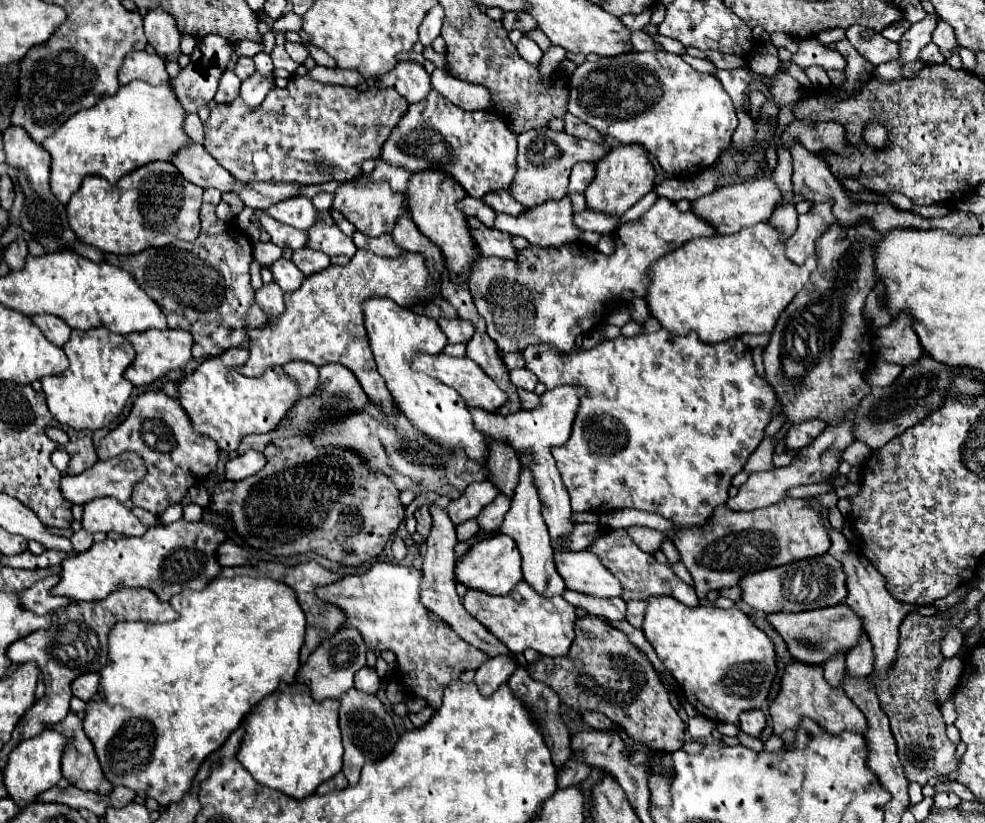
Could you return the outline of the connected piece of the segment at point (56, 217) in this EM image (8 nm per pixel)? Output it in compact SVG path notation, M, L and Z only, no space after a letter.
M9 126L3 132L3 140L5 140L5 154L7 154L5 162L9 166L7 172L13 180L13 190L15 190L15 202L13 208L9 210L9 222L19 224L23 230L27 230L37 242L41 242L47 248L47 252L63 250L65 244L71 244L77 238L69 230L65 206L57 202L49 190L51 158L47 150L41 144L33 142L31 136L21 126Z

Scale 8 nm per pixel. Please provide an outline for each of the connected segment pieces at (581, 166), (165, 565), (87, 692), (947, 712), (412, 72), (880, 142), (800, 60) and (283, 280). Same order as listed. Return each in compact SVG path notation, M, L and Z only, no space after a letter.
M579 162L571 170L571 182L569 182L569 192L585 192L585 188L591 184L595 178L595 164L589 162Z
M185 520L167 526L151 526L141 538L107 538L93 544L87 552L63 560L61 580L51 594L97 602L121 588L149 588L159 600L169 602L171 596L183 590L203 590L221 572L215 550L225 538L225 532L213 524L191 524Z
M97 672L83 674L83 676L79 676L79 678L75 678L75 680L71 682L73 696L81 698L83 702L87 702L87 700L97 692L97 686L99 686L99 674L97 674Z
M951 692L951 696L941 704L941 714L943 714L943 718L945 718L947 724L953 724L953 722L955 722L957 712L955 712L955 704L953 704L953 692Z
M411 60L395 64L395 70L389 70L387 74L373 78L373 82L375 80L383 86L395 88L407 102L421 102L431 90L429 74L421 64Z
M871 122L867 128L865 128L865 142L871 146L871 148L883 148L887 144L887 130L877 124L877 122Z
M807 38L807 40L801 40L799 44L799 52L791 56L789 62L781 62L779 64L779 70L787 72L787 68L791 64L797 64L801 70L817 64L817 66L823 66L825 70L829 68L835 68L835 70L843 70L846 66L846 61L837 50L831 50L831 48L825 48L819 40L815 38Z
M279 258L277 262L273 262L269 270L273 274L273 280L285 292L297 290L301 286L301 282L305 280L305 276L299 272L299 268L291 260L285 260L285 258Z

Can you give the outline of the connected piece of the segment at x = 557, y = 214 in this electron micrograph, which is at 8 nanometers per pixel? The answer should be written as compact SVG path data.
M563 198L563 200L559 200L559 202L545 202L545 204L541 204L541 206L527 208L527 210L525 210L523 214L519 214L519 216L497 214L493 228L495 228L495 230L501 230L501 232L507 232L507 234L511 234L511 236L527 238L529 244L543 246L543 248L561 246L563 242L575 242L575 240L579 240L579 236L581 236L581 230L573 224L573 206L571 206L569 198Z

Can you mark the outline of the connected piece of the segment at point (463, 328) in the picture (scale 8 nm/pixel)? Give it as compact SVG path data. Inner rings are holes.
M443 318L443 320L439 320L439 326L445 332L449 344L467 342L471 338L471 334L473 334L473 326L469 322L463 322L461 318L453 318L453 320Z

